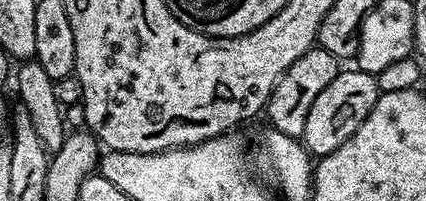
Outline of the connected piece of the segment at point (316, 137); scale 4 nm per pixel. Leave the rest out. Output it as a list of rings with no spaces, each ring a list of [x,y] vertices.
[[[357,67],[343,68],[338,72],[336,79],[332,79],[332,83],[328,83],[328,87],[320,91],[320,96],[313,101],[312,108],[308,110],[308,120],[300,138],[306,146],[306,152],[321,159],[336,151],[340,143],[352,139],[356,127],[360,127],[360,123],[368,119],[368,111],[372,111],[379,99],[378,81],[379,78],[375,74],[365,73]]]

